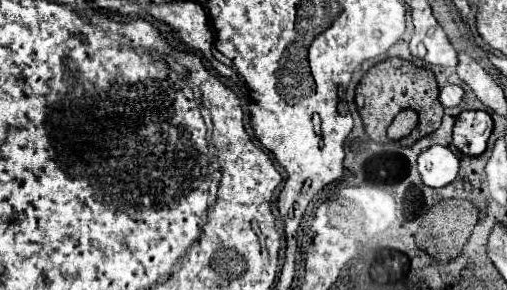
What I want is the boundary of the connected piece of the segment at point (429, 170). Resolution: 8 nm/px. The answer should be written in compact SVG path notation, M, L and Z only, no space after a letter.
M430 146L418 156L418 172L430 188L448 186L458 176L460 160L446 146Z

